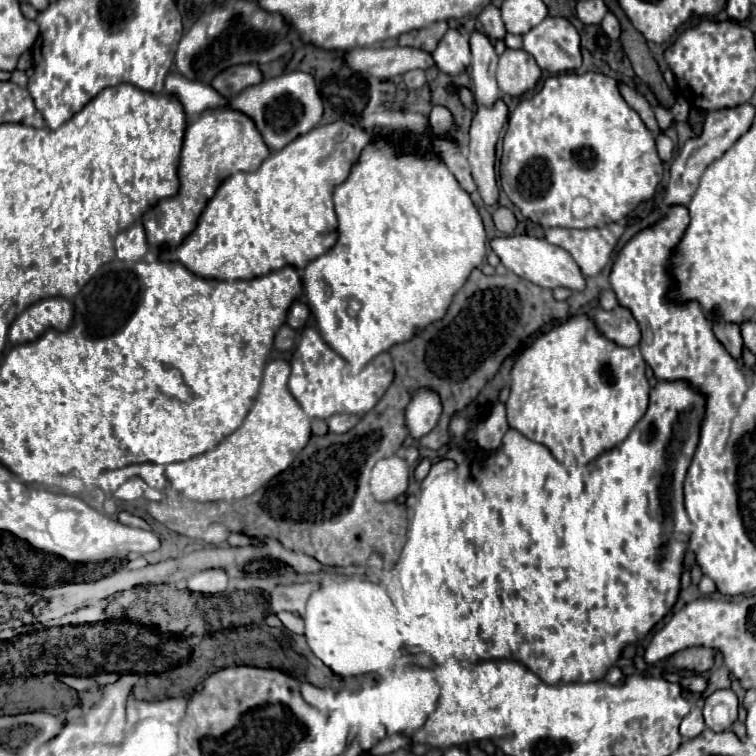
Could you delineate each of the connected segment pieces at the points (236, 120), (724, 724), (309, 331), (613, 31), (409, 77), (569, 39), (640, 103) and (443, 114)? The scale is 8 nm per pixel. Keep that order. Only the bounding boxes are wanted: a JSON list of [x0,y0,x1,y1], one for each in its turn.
[[141,106,269,252],[703,690,739,732],[289,328,393,420],[601,12,619,40],[403,70,427,88],[523,16,581,74],[619,84,661,136],[429,106,453,136]]

